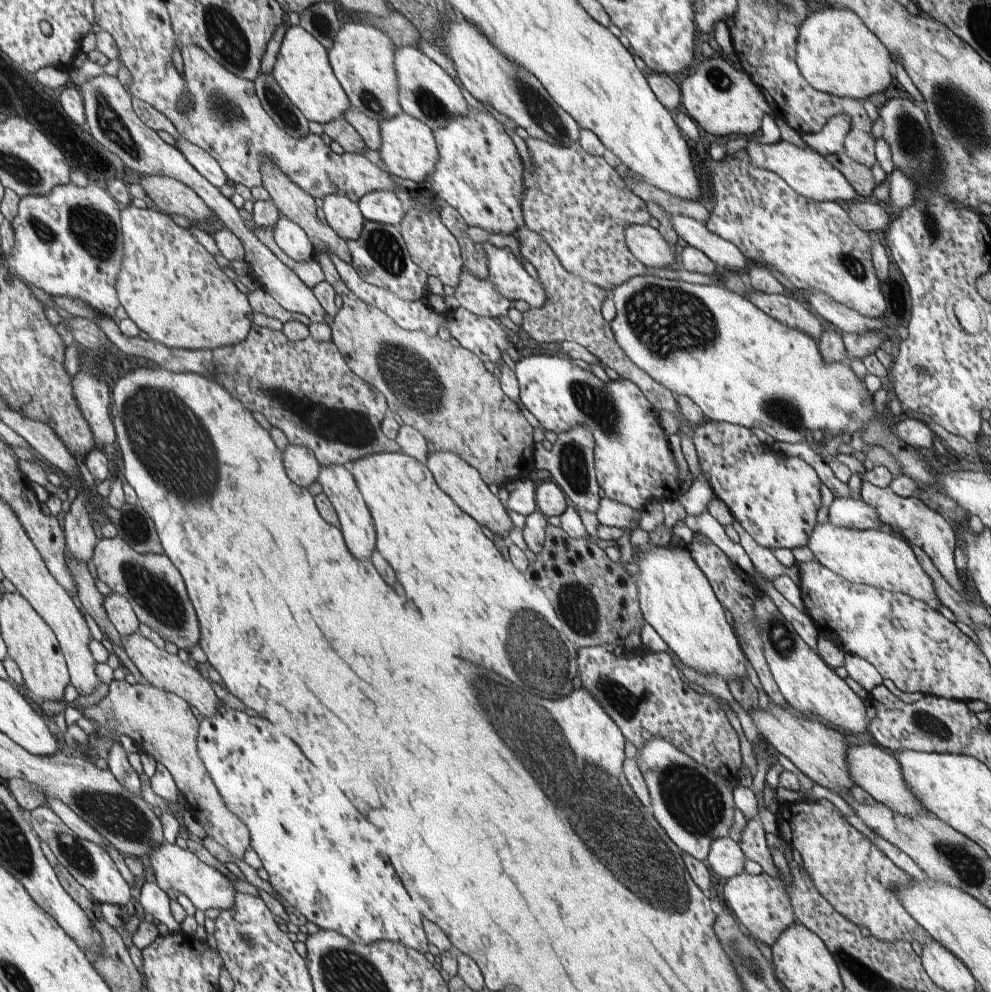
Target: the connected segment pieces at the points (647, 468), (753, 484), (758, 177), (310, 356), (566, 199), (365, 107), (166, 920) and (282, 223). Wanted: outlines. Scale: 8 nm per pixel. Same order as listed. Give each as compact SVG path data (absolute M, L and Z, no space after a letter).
M566 356L521 357L515 366L520 402L550 432L562 434L574 426L588 426L594 436L595 476L606 497L642 510L650 500L677 496L678 466L664 434L658 411L638 385L621 378L602 382Z
M706 422L695 429L694 445L704 478L714 495L726 504L730 514L760 546L775 551L779 548L802 548L808 545L810 532L817 524L821 508L820 478L816 470L804 460L786 456L780 451L764 445L752 430L728 422Z
M728 155L726 160L706 161L706 170L714 184L714 208L704 224L707 230L719 238L732 242L744 257L753 263L766 264L770 270L782 274L796 289L818 290L832 300L858 312L864 318L882 318L886 311L886 300L881 281L874 271L872 240L870 234L860 230L848 212L835 201L814 201L797 194L780 176L769 170L754 166L748 160Z
M107 314L102 316L96 316L94 322L95 324L106 334L108 341L114 344L114 348L120 349L124 354L131 356L138 356L138 358L146 358L150 362L154 362L158 367L164 368L164 370L169 370L172 373L182 373L190 372L192 374L198 374L198 376L206 376L208 380L214 380L216 384L224 386L234 398L242 401L246 408L250 408L253 412L258 412L258 414L263 414L268 422L272 424L273 427L280 429L286 436L288 443L292 445L301 445L306 448L310 448L314 452L317 462L321 466L330 466L330 464L344 464L352 463L357 459L362 459L366 456L374 455L382 452L399 452L398 444L395 440L388 440L385 435L384 430L381 428L382 418L386 416L386 410L389 406L386 406L386 398L384 394L380 393L373 385L370 385L368 381L362 380L358 377L353 370L350 370L348 362L345 361L344 354L340 352L334 342L318 342L309 335L308 338L300 340L299 342L292 342L286 338L286 334L282 330L271 330L270 328L264 328L263 326L258 326L253 324L253 328L250 328L249 336L242 343L234 344L234 346L218 346L218 348L209 349L172 349L167 348L164 344L160 344L156 341L143 340L140 337L128 338L122 334L119 328L118 320L116 318L110 318Z
M529 137L524 140L524 144L530 155L532 170L526 170L522 218L524 218L525 227L542 234L542 238L557 254L563 270L610 292L616 286L630 280L632 276L648 275L647 267L641 264L626 246L625 231L626 226L630 224L648 225L651 216L646 209L645 201L630 188L626 188L625 181L621 179L617 170L612 168L603 157L592 156L586 152L578 142L570 146L557 146Z
M344 24L330 42L329 61L337 80L349 96L353 108L377 122L390 120L403 112L398 104L398 76L394 68L396 46L392 40L368 24Z
M145 882L142 890L140 890L140 904L145 914L150 914L158 922L166 925L170 933L179 932L181 931L181 924L174 920L170 910L170 902L167 892L156 882Z
M279 218L272 230L276 244L292 260L308 261L315 258L316 251L310 243L310 238L292 220Z

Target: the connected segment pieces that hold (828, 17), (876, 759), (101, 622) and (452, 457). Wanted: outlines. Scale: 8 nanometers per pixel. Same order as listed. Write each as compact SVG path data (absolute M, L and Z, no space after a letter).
M824 8L820 12L810 13L800 24L797 39L798 70L818 92L866 100L890 87L892 61L884 44L850 10Z
M848 744L846 764L848 764L848 770L850 770L852 782L864 790L864 792L870 794L874 801L884 804L884 806L890 808L893 812L904 814L904 816L928 813L928 810L924 808L924 804L906 786L900 762L890 752L886 752L886 750L882 750L882 748L874 745Z
M65 548L65 554L66 566L70 568L72 578L76 582L76 590L78 590L76 596L78 596L79 604L82 604L83 611L94 619L105 638L113 641L124 650L122 638L112 625L112 622L110 622L108 612L104 610L104 596L96 588L95 580L90 575L87 564L72 558L68 548Z
M434 450L434 453L428 452L426 466L428 466L430 473L433 474L437 485L445 493L448 493L457 505L461 506L463 512L472 516L478 524L486 526L492 534L502 536L505 539L509 538L509 532L514 528L512 527L512 520L508 516L509 512L506 512L506 508L500 502L500 498L492 494L489 490L489 487L484 483L477 469L467 464L458 454L454 454L454 452L438 452L438 450Z

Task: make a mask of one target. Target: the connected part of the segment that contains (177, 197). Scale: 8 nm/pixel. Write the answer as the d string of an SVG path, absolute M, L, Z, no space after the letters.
M144 175L140 177L138 184L161 212L186 216L198 224L210 222L214 218L214 212L204 204L204 200L194 190L174 178Z

